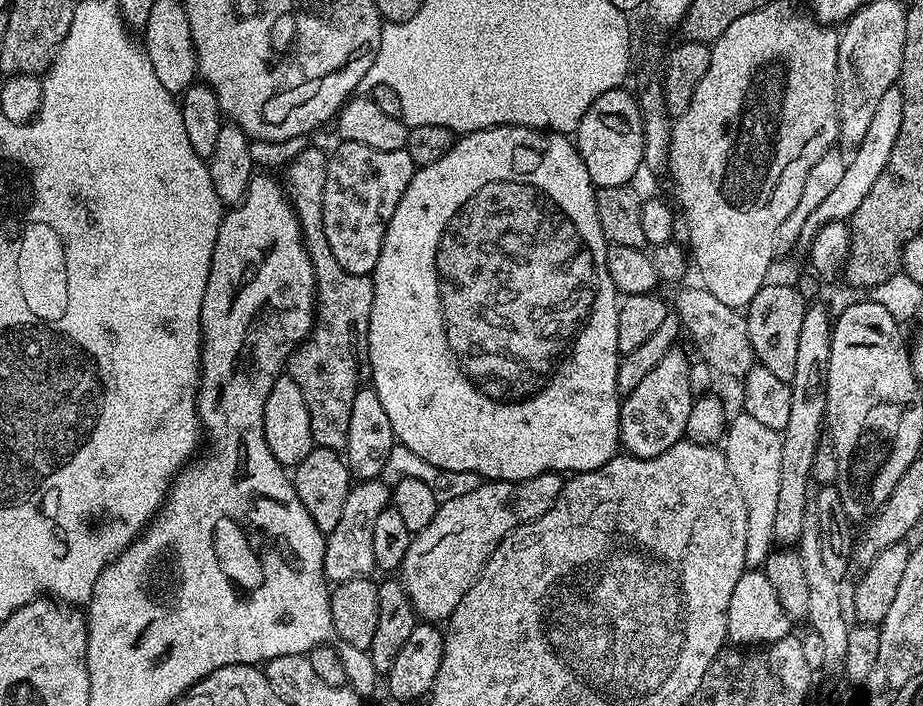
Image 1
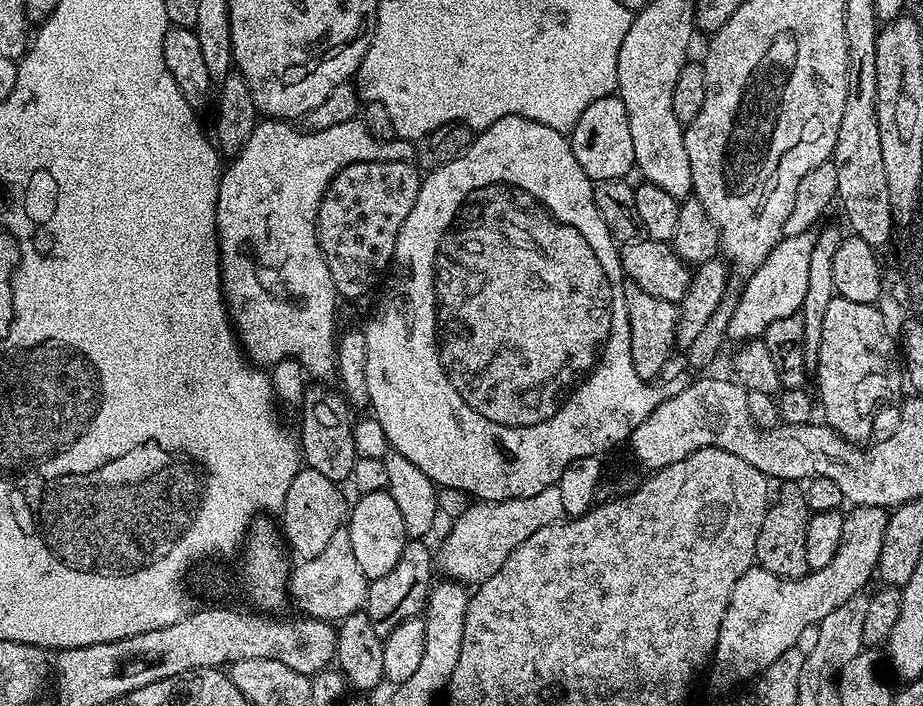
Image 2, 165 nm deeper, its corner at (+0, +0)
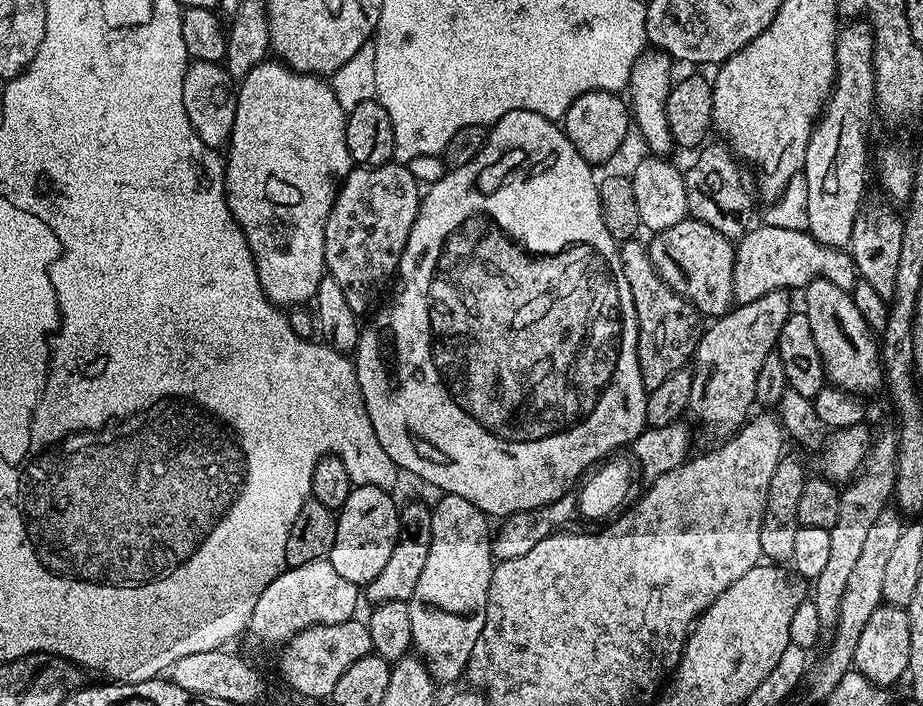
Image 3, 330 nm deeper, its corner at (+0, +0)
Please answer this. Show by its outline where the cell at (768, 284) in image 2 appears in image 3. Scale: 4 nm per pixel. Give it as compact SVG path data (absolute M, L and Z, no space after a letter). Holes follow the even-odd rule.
M787 291L771 292L749 304L736 304L725 316L703 329L691 365L692 389L688 412L708 432L727 438L749 419L748 407L756 404L756 383L762 362L773 355L776 339L790 315Z

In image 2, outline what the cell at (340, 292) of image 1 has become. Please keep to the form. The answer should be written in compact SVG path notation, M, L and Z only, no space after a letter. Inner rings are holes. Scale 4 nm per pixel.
M316 382L305 392L302 410L298 447L303 463L331 480L344 482L347 476L349 479L355 473L358 459L358 428L354 420L352 424L354 412L348 401L339 391L331 392L328 386Z

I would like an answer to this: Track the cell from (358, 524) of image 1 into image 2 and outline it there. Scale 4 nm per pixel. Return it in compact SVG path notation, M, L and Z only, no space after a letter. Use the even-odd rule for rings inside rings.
M347 527L340 528L334 534L334 538L330 538L326 550L322 550L322 554L318 554L309 560L300 560L299 563L291 569L288 577L287 595L301 608L305 617L313 620L327 620L329 622L339 622L345 620L350 614L361 611L368 597L368 586L370 581L366 578L366 574L362 574L362 569L358 567L358 561L354 559L354 549L350 546L350 534Z

